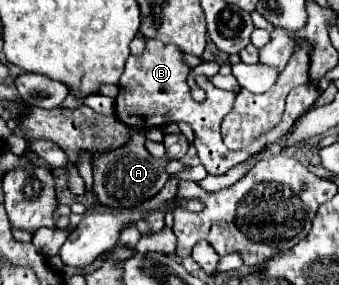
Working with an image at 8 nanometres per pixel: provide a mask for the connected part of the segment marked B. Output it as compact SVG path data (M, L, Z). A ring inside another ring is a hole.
M153 38L145 40L143 54L139 54L139 56L131 54L127 58L125 72L119 80L119 96L115 100L115 116L117 116L117 120L121 120L121 124L127 124L129 128L143 130L143 132L149 128L165 128L167 124L173 124L173 122L187 122L191 126L191 130L195 132L197 156L209 174L225 174L229 168L237 166L239 162L245 162L249 156L253 156L257 150L261 150L263 144L271 144L277 138L281 138L289 130L289 124L293 124L299 116L303 116L319 96L317 86L311 86L311 84L293 88L287 96L287 104L285 104L281 122L273 130L269 130L267 134L257 138L247 148L229 150L223 144L220 130L222 119L230 112L230 108L233 108L236 93L219 90L209 82L207 76L197 76L195 82L207 94L205 102L199 104L189 94L187 76L191 72L193 72L193 68L187 66L185 54L181 52L181 48L177 48L175 44L163 44Z

